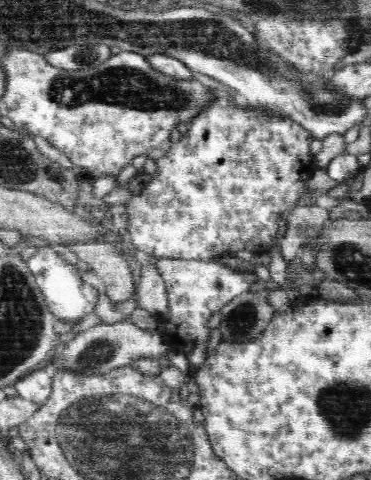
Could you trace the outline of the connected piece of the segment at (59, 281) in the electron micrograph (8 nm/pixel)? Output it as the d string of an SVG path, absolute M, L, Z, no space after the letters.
M51 247L38 248L27 260L27 264L30 272L34 274L47 308L58 321L80 321L80 317L94 312L98 299L96 289L84 283L76 266L60 257Z

